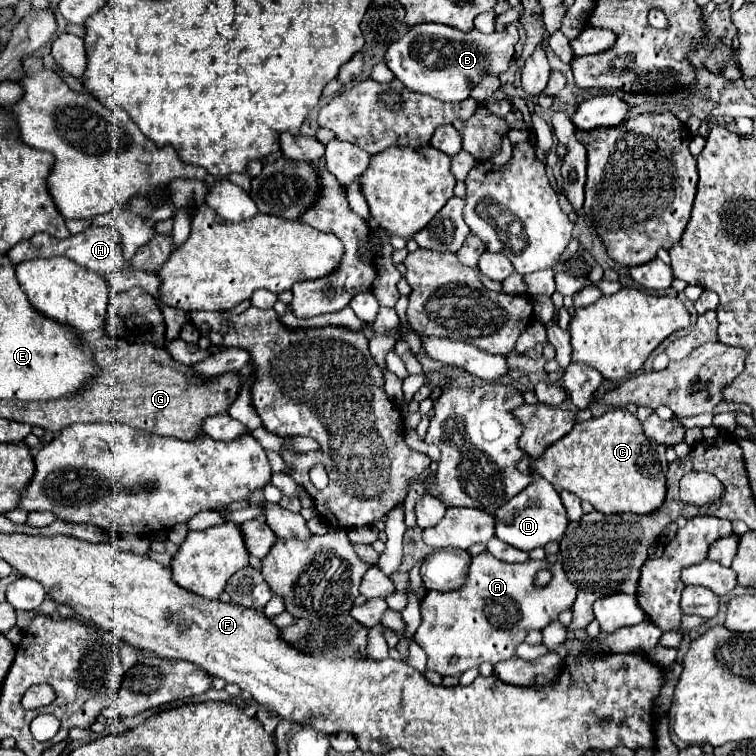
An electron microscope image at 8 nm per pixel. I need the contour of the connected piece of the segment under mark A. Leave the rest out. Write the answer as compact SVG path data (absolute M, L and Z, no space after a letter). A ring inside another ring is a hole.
M479 553L473 557L467 573L465 585L461 585L455 591L427 591L421 599L421 615L423 621L415 633L415 643L425 651L427 655L427 669L439 673L441 677L453 675L461 677L467 669L479 667L481 663L489 661L491 665L499 661L507 661L515 655L515 647L523 643L527 633L531 631L543 631L551 621L559 619L559 613L573 607L577 599L577 589L573 583L569 583L561 561L547 563L547 561L525 561L525 563L505 563L491 553ZM539 569L549 569L553 573L553 579L547 587L537 589L533 587L533 577ZM451 657L457 657L459 661L455 665L449 663Z

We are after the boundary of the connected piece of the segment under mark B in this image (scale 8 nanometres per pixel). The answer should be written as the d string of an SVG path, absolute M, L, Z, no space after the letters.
M421 23L411 27L397 43L387 49L385 63L407 89L427 93L445 103L461 103L469 99L471 89L475 89L485 75L499 77L509 69L517 41L519 33L515 25L505 25L503 31L485 35L477 29L463 33L449 25Z

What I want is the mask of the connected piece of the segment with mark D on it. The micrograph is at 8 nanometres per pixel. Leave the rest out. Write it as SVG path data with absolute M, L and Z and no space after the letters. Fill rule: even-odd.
M537 477L529 487L525 487L525 491L521 491L515 499L497 509L495 521L495 537L521 551L531 551L535 547L545 547L551 541L559 541L569 523L559 493L547 479L541 477Z

